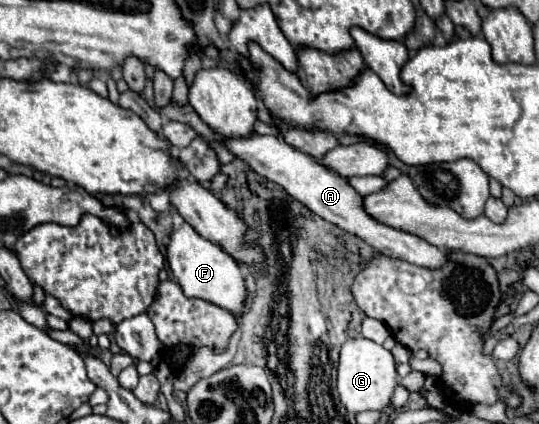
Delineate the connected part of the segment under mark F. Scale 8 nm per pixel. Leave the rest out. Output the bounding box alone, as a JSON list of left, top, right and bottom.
[166,224,246,314]

